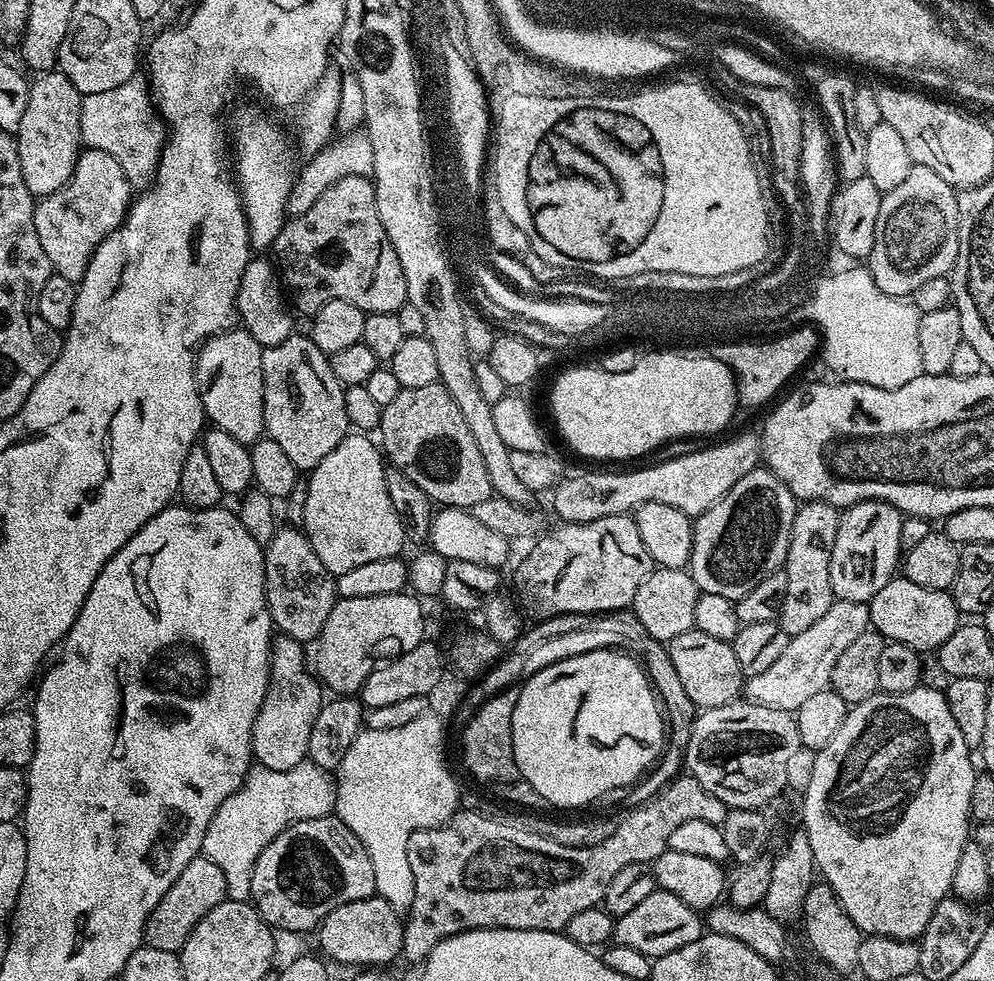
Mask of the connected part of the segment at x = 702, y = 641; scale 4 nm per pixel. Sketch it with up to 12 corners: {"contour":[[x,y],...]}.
{"contour":[[692,627],[667,641],[697,709],[726,706],[746,677],[729,641]]}

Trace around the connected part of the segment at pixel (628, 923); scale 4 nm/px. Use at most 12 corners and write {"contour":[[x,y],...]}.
{"contour":[[663,890],[615,917],[612,940],[650,957],[690,946],[706,924]]}

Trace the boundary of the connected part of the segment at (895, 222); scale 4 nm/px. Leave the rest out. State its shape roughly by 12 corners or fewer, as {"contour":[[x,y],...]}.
{"contour":[[921,164],[883,193],[866,257],[911,297],[958,258],[957,193]]}

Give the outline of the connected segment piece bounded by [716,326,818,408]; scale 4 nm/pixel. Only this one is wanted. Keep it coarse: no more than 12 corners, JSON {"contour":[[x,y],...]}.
{"contour":[[796,326],[768,348],[716,348],[736,398],[760,408],[818,352],[818,332]]}

